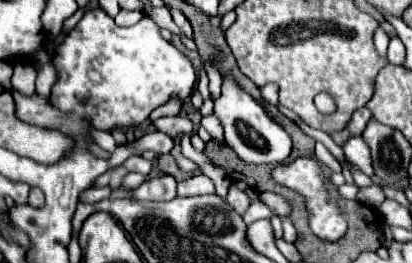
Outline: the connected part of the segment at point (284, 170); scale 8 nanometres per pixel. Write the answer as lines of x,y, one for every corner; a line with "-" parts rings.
296,158
294,162
288,162
288,164
280,164
280,166
274,166
272,168
272,180
290,188
290,190
296,190
300,196
304,196
306,200
306,208
308,208
308,224
312,228
314,234
318,234
322,240
338,240
346,234
346,218
344,214
340,212
338,204
330,200
326,188
324,188
324,176
322,176
322,168
316,160
312,158

